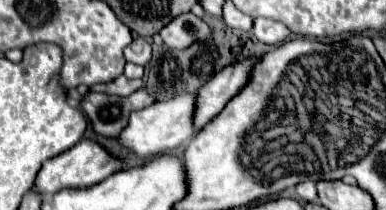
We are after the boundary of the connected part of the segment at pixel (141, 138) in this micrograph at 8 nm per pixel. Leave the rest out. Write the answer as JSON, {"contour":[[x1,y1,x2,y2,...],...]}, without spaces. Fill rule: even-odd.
{"contour":[[180,93,168,101,158,101,142,111,130,115,128,127,118,135,118,141,142,159,152,159,154,155,172,153,182,143,194,139,196,127,192,123,196,111,196,93]]}

